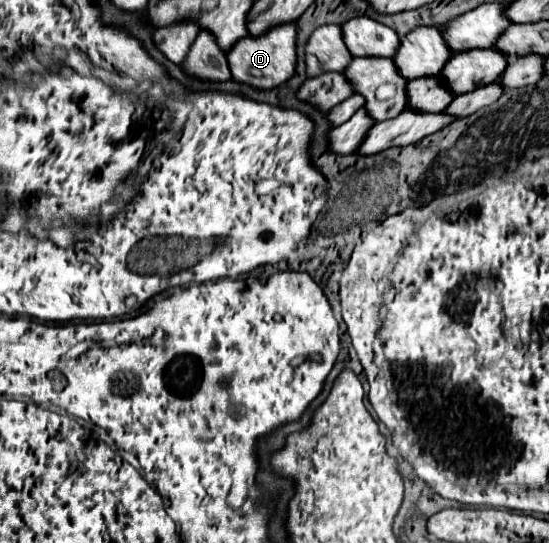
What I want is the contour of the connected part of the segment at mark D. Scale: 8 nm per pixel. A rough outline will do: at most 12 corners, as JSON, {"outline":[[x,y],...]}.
{"outline":[[295,23],[237,41],[237,83],[267,91],[295,73]]}

